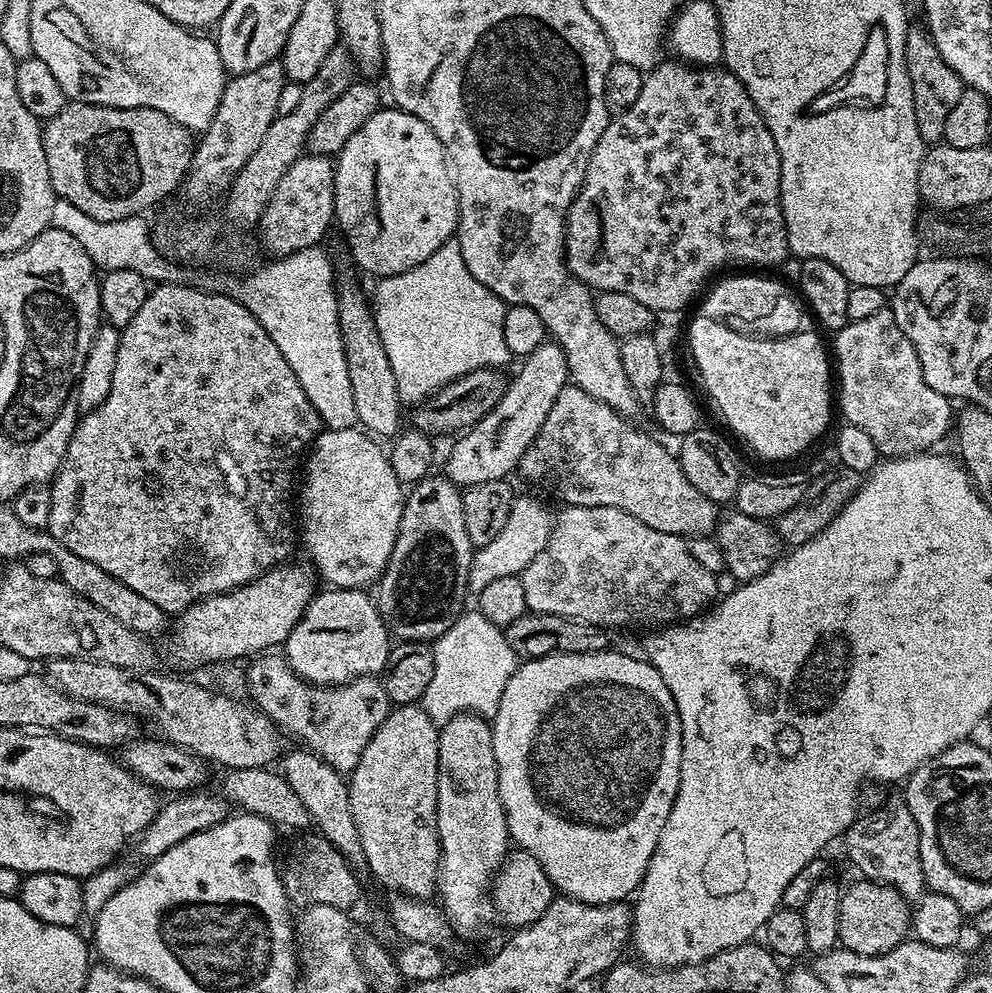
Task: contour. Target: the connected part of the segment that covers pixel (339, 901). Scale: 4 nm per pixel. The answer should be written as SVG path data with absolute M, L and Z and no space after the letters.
M310 833L299 835L302 837L291 846L284 864L282 862L280 879L289 903L298 908L324 905L345 911L352 909L360 896L361 881L331 842L320 834Z

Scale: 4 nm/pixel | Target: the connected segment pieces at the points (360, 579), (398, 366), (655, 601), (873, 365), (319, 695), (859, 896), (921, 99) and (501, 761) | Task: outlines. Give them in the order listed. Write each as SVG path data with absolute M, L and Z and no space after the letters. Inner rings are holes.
M356 426L329 428L321 431L312 441L306 456L308 473L305 476L303 473L302 487L298 492L298 516L304 519L302 540L308 543L308 552L313 560L311 563L319 579L324 579L325 585L334 588L371 589L386 570L398 538L406 492L390 466L388 452L375 443L379 444L367 431Z
M456 239L447 240L442 246L438 246L438 250L434 250L434 254L430 254L430 258L426 258L426 262L422 262L397 276L383 277L377 284L380 285L376 288L376 300L374 296L371 301L372 312L376 316L376 325L378 326L378 334L382 338L382 346L386 346L386 358L390 358L390 370L394 370L394 382L398 386L401 405L415 406L440 388L446 387L452 380L457 380L458 377L470 374L479 368L500 370L505 367L503 364L513 363L514 357L510 350L506 350L506 338L502 335L506 305L493 292L486 290L486 286L482 286L482 282L478 282L478 278L474 278L474 274L470 274L470 270L466 270L466 262L462 262L462 254L460 253L460 243Z
M568 506L563 510L564 513L555 517L545 548L519 574L522 590L526 590L528 611L558 614L613 630L643 620L652 624L648 626L679 624L699 616L717 599L717 577L706 566L698 566L698 558L690 554L685 537L662 534L662 530L654 530L654 526L638 522L634 514L614 506Z
M885 308L879 311L878 314L874 314L873 317L864 318L856 321L849 321L848 325L835 335L835 346L832 346L832 352L834 355L834 362L838 364L838 370L836 369L836 376L838 379L838 408L840 408L844 414L843 419L854 426L859 426L866 434L869 434L873 439L875 448L879 450L881 457L895 458L898 456L915 455L917 452L932 450L937 447L936 443L943 438L944 435L949 435L950 429L954 424L954 404L949 400L947 396L938 394L938 390L930 390L930 385L926 383L923 375L921 362L918 361L917 351L914 350L913 343L906 338L906 334L903 334L901 327L898 326L897 320L894 318L891 309Z
M276 654L257 655L249 663L253 664L248 668L248 676L246 674L246 692L252 695L251 703L264 715L269 716L281 732L289 737L297 736L301 740L299 743L309 752L315 752L341 774L351 773L362 750L366 750L370 738L374 738L378 726L382 726L382 722L388 717L390 701L383 683L370 676L359 676L356 680L351 680L349 684L335 686L311 684L310 681L302 679L288 665L287 659L283 655L272 655Z
M857 879L857 884L845 887L840 894L840 909L838 910L838 944L841 948L848 948L854 954L863 956L877 956L886 954L904 943L910 932L912 913L909 901L898 891L876 880Z
M909 27L904 47L904 61L906 74L910 74L912 83L914 122L918 122L918 134L922 134L925 145L935 146L943 141L946 118L950 110L954 110L958 98L962 98L966 86L960 81L958 74L954 74L954 70L946 66L942 54L938 54L938 46L934 46L931 36L923 27Z
M612 651L590 654L553 652L552 655L537 660L525 659L517 667L510 682L506 682L506 690L502 690L498 710L490 720L494 758L496 765L500 767L498 794L502 798L511 843L519 851L528 852L536 859L538 866L542 866L553 889L559 895L569 896L571 900L581 900L587 904L618 904L627 901L639 888L650 866L654 846L658 846L658 834L662 834L662 826L666 826L666 818L670 818L670 810L674 806L674 798L680 785L682 730L676 703L666 682L662 682L662 674L658 674L658 670L653 664L648 663L647 659L635 660L632 656L623 656L620 652Z

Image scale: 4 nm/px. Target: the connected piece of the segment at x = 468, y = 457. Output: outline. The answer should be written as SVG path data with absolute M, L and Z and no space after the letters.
M545 342L529 356L523 357L516 377L507 381L502 398L471 428L455 437L456 445L448 452L443 471L457 486L469 486L503 480L520 467L522 454L534 442L554 406L558 394L569 383L566 354L555 342Z

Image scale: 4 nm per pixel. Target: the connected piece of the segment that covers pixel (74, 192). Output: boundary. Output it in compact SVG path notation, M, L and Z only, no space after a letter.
M68 102L53 120L43 125L42 131L50 186L59 199L74 202L82 214L90 214L98 222L139 217L139 212L162 203L175 188L177 191L192 166L193 133L158 110L103 108L97 104Z

